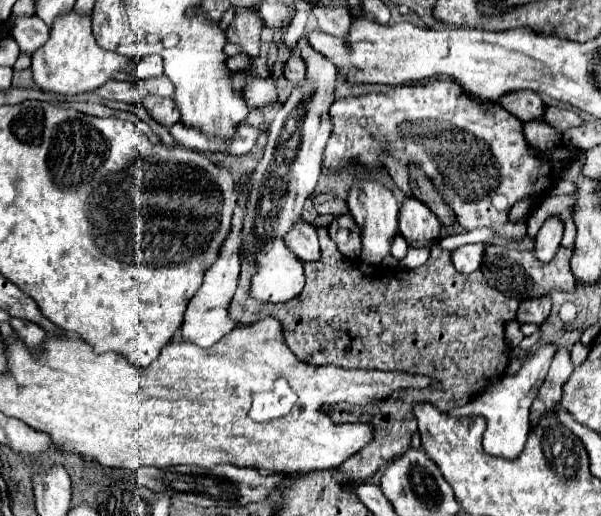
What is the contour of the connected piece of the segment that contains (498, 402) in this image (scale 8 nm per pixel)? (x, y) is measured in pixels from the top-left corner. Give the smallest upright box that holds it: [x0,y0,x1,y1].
[447,342,557,458]

